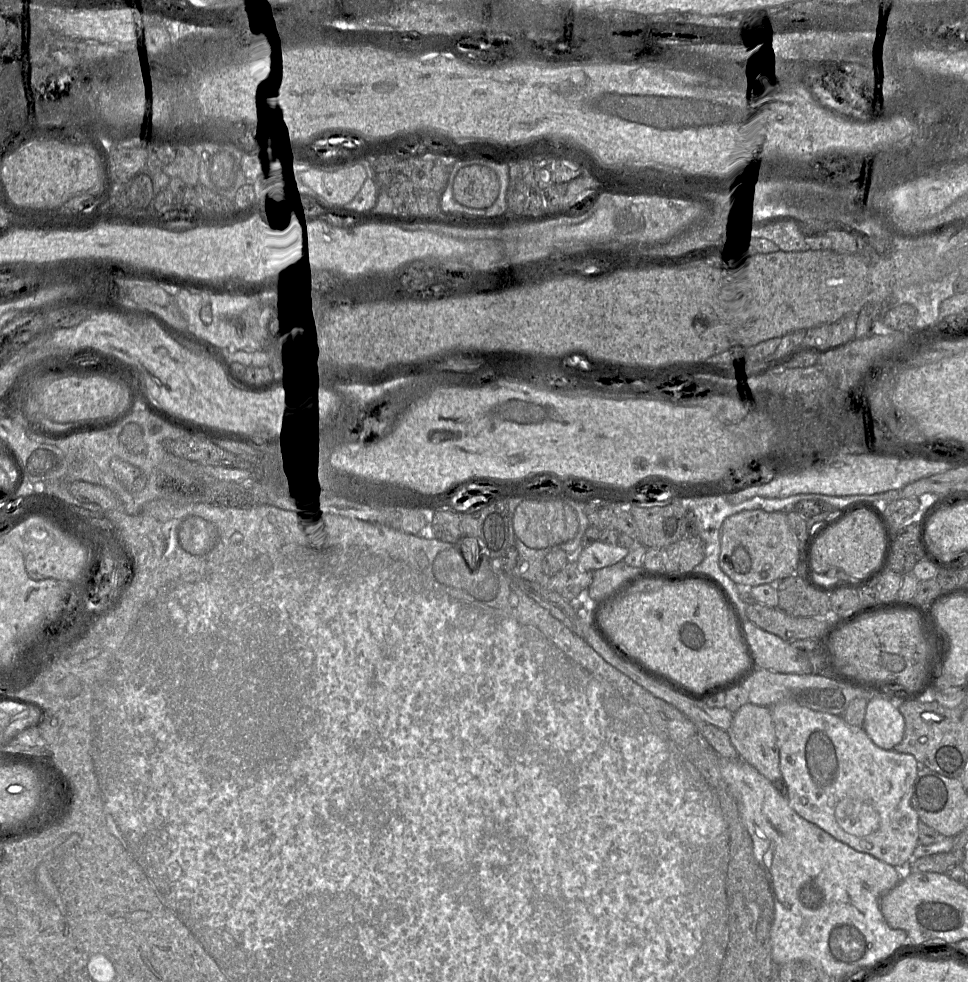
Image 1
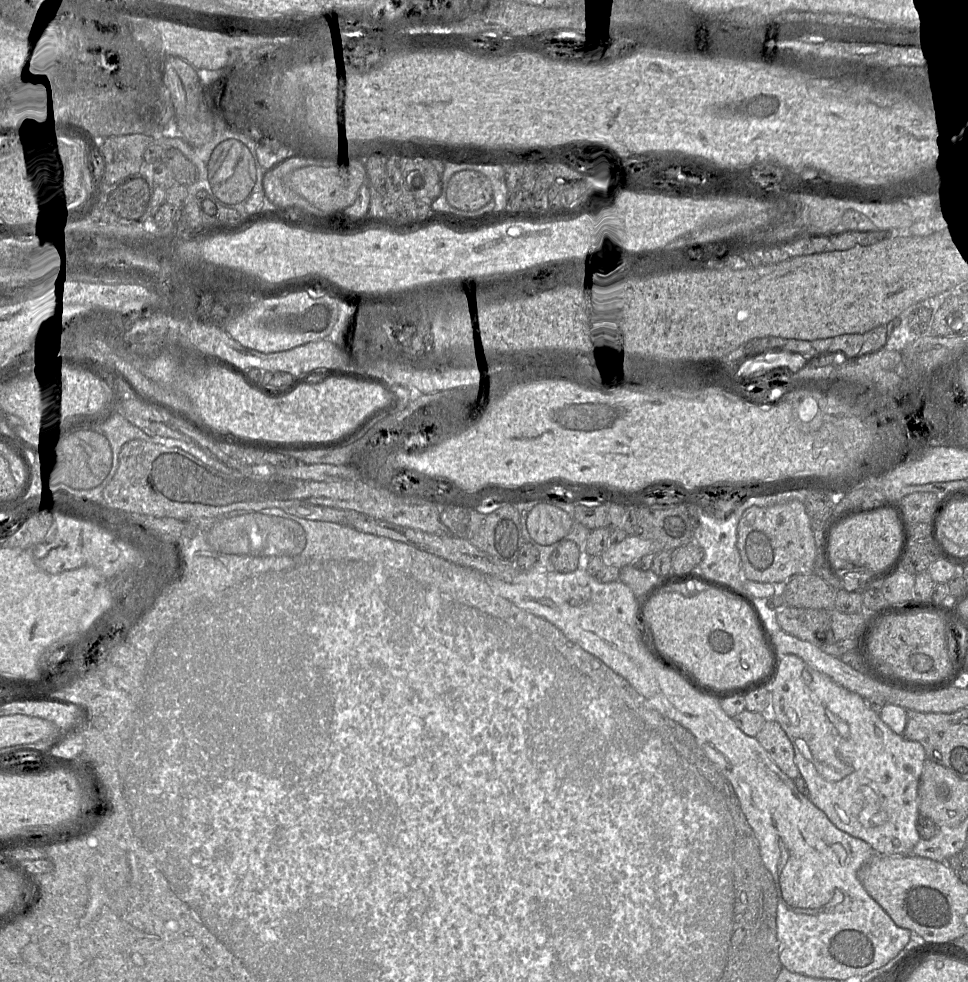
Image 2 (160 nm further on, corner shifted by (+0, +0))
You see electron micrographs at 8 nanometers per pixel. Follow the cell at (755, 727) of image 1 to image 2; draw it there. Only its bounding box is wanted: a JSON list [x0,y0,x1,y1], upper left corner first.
[755,716,800,780]

